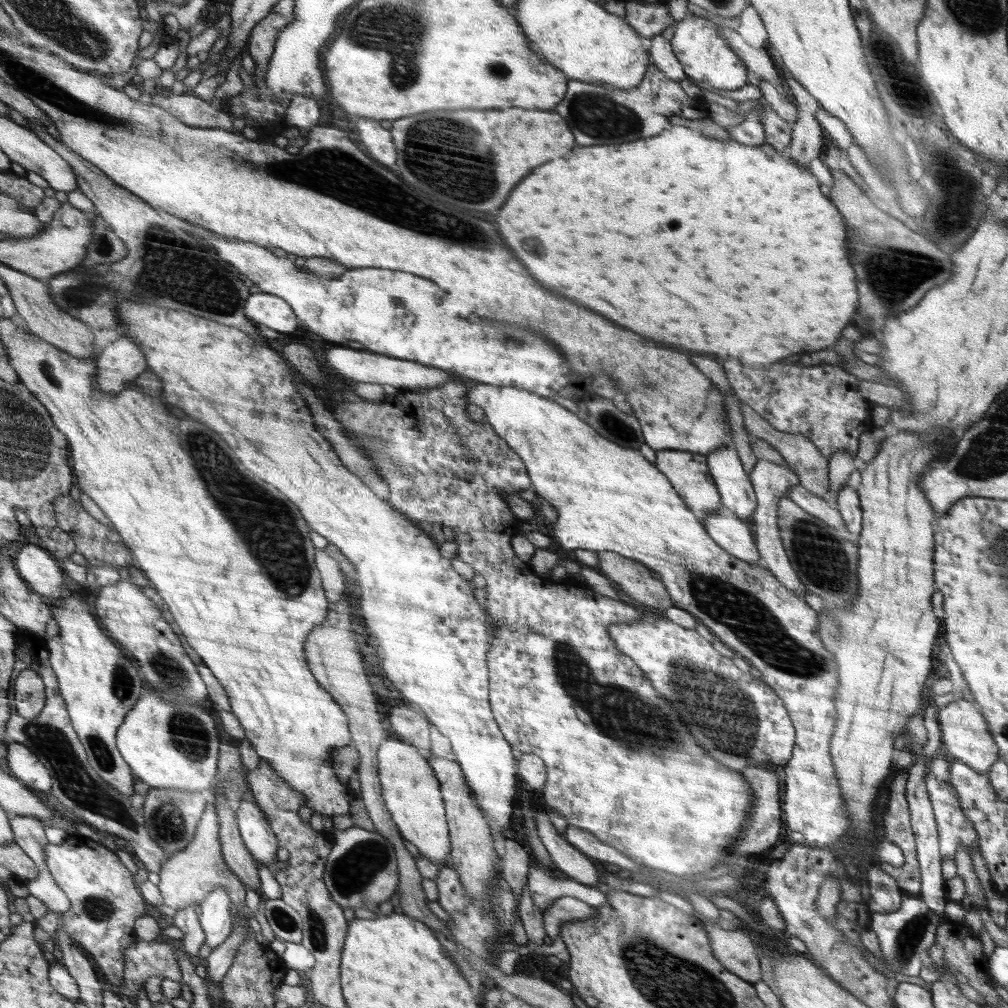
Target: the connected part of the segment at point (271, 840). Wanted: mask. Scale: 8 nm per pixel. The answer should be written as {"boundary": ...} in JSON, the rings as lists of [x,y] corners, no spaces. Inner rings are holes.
{"boundary":[[[249,797],[249,800],[241,800],[236,808],[236,816],[239,817],[239,830],[244,845],[255,858],[255,862],[264,866],[276,862],[278,840],[271,829],[267,814],[258,807],[254,799]]]}

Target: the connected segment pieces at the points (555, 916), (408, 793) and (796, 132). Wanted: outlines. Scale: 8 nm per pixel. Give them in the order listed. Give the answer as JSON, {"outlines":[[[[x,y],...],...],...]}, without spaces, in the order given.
{"outlines":[[[[570,896],[557,898],[543,912],[546,934],[554,940],[559,935],[559,927],[563,922],[582,920],[595,916],[595,914],[597,910],[583,900]]],[[[386,737],[379,746],[377,757],[381,793],[400,835],[416,846],[430,862],[441,867],[447,866],[452,855],[451,836],[447,818],[444,818],[445,804],[438,790],[441,784],[434,769],[426,762],[426,758],[418,754],[415,746],[401,739]]],[[[775,54],[773,59],[797,106],[797,119],[793,124],[789,155],[796,164],[810,168],[810,162],[820,157],[820,148],[822,148],[822,127],[815,119],[815,112],[821,108],[820,103],[782,64],[780,55]]]]}

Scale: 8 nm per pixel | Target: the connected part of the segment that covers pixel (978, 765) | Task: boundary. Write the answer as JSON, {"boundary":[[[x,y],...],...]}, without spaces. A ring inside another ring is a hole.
{"boundary":[[[968,700],[952,701],[936,713],[939,728],[942,731],[941,742],[945,744],[945,752],[950,751],[958,761],[971,765],[979,773],[986,774],[998,762],[998,745],[990,734],[986,719],[972,702]]]}

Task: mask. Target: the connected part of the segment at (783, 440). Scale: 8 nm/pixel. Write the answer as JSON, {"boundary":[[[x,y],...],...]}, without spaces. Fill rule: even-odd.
{"boundary":[[[740,402],[740,407],[744,418],[744,428],[746,428],[748,434],[753,438],[765,440],[770,446],[778,450],[786,461],[786,468],[790,469],[799,477],[799,484],[808,489],[808,492],[815,493],[816,496],[827,499],[830,484],[828,477],[829,462],[826,462],[827,458],[825,456],[819,454],[816,445],[812,444],[812,442],[808,440],[808,437],[776,430],[761,416],[758,416],[757,412],[754,412],[750,407],[742,404],[742,402]]]}

